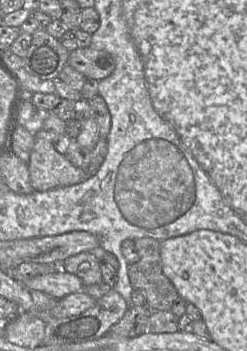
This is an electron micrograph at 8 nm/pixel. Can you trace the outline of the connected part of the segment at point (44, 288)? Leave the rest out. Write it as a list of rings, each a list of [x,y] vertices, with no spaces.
[[[66,271],[40,274],[23,283],[30,289],[41,291],[56,299],[61,299],[71,293],[84,291],[82,280]]]

